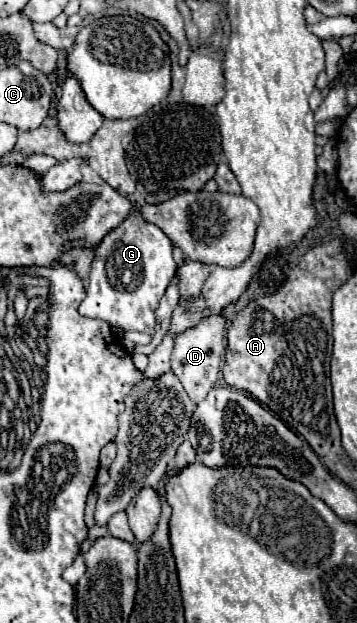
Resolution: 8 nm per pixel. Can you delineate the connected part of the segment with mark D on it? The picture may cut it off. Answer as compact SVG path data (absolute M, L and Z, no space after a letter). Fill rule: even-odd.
M215 313L215 315L203 317L195 327L185 329L183 333L177 333L173 337L175 347L171 353L171 369L179 377L179 381L183 383L187 395L195 405L207 397L209 389L217 381L219 365L225 351L225 333L227 333L227 319L223 313Z

